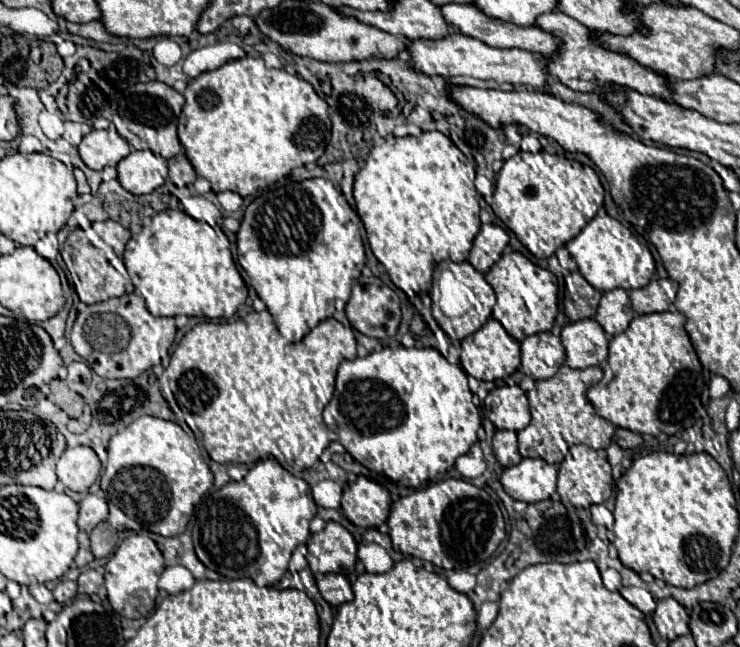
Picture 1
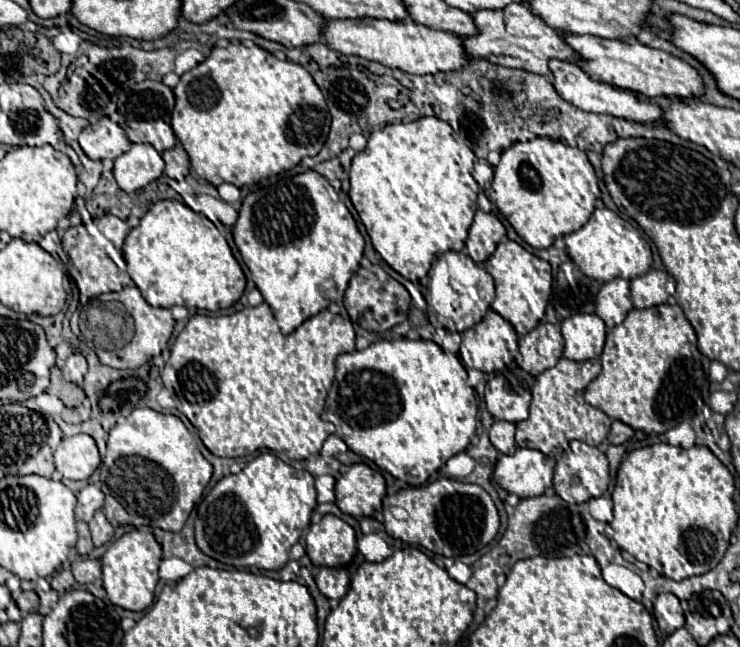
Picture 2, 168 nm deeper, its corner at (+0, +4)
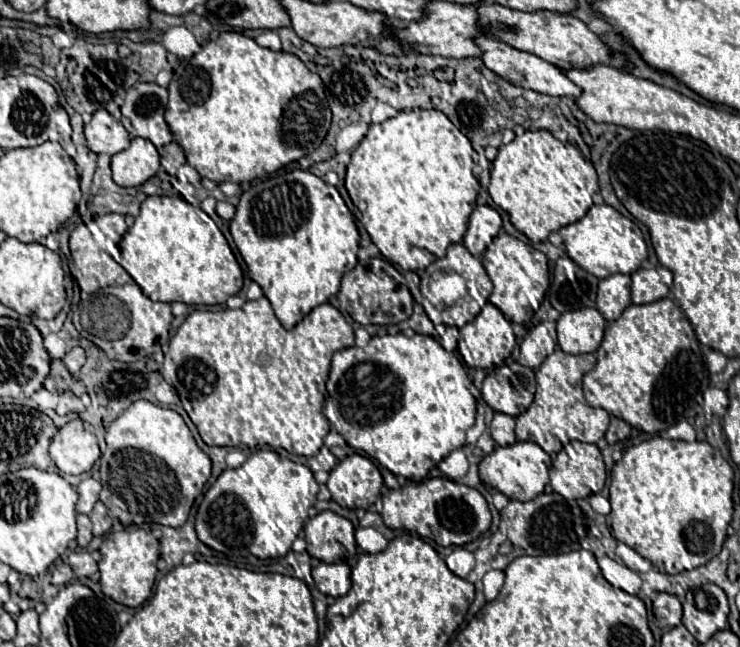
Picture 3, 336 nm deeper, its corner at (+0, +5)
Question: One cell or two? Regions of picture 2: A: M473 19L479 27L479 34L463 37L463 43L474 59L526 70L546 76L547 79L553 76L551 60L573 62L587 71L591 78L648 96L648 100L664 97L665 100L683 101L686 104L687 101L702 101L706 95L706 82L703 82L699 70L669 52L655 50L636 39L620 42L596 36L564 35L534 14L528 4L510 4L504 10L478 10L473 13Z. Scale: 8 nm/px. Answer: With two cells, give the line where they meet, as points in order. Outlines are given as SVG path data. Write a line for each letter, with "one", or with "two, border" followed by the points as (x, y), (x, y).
A: two, border (565, 35), (564, 39), (580, 55), (581, 59), (576, 62)

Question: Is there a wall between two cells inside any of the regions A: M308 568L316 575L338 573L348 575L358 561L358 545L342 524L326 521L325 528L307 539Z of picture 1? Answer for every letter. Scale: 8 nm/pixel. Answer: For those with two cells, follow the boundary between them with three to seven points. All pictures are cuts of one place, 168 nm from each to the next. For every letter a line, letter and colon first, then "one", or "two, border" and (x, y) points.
A: one

